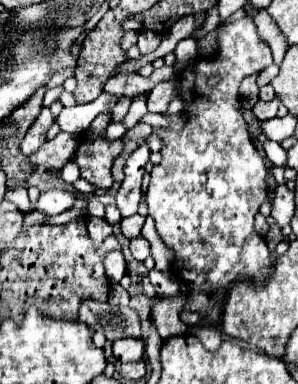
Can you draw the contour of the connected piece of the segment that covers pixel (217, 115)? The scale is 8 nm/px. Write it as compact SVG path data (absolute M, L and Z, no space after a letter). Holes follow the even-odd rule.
M245 16L237 22L227 22L219 26L219 54L213 60L199 60L193 68L187 68L181 74L181 98L187 108L187 124L183 132L157 128L155 132L163 138L163 162L157 164L151 172L151 184L147 188L149 216L153 216L157 232L167 248L175 252L175 262L171 272L183 284L189 286L189 296L181 312L197 312L207 322L219 322L223 312L223 300L231 284L241 280L263 282L271 276L271 252L267 242L255 232L253 218L259 212L259 206L267 198L267 162L253 146L247 132L247 122L239 112L239 84L243 78L261 72L265 66L273 64L271 50L255 30L251 16ZM211 76L219 76L215 88L207 86Z

